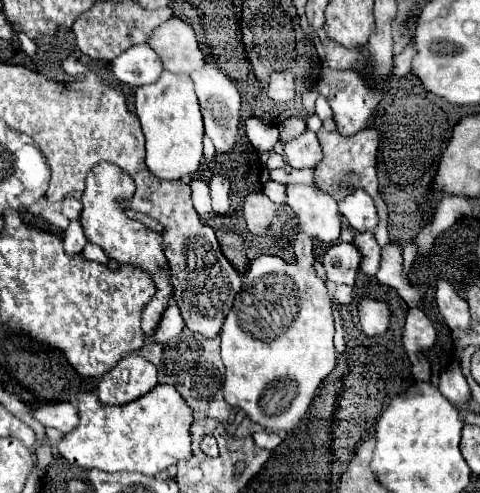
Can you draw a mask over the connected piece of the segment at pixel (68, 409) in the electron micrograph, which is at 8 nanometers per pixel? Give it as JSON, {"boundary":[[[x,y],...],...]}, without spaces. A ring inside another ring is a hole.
{"boundary":[[[72,403],[42,405],[32,411],[32,417],[44,427],[54,427],[62,433],[68,433],[70,429],[74,429],[74,425],[78,425],[78,409]]]}

